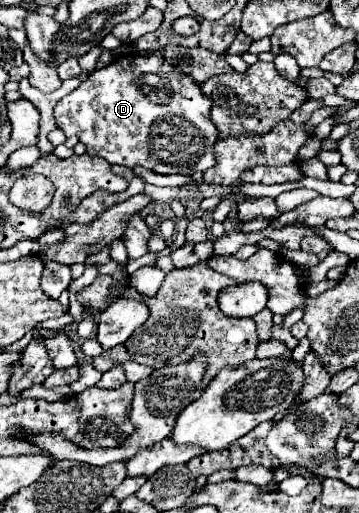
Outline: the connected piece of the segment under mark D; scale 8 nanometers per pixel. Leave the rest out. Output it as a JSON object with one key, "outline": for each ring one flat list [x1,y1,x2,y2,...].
{"outline":[[151,52,151,54,141,54,141,56,139,54,121,54,109,66,105,66,101,70,95,70,85,82,81,82,81,86,77,90,73,90,63,100,59,100,57,106,55,106,55,120,57,120,57,128,61,128,65,132,65,136,73,134,87,146,87,154,101,156,109,164,123,164,123,166,129,166,129,168,141,164,143,168,147,168,147,170,151,170,155,174,189,174,191,176,197,170,205,172,205,170,215,166,215,142,219,138,219,132,217,132,217,128,215,128,215,124,211,122,211,116,209,116,211,114,211,106,213,106,213,102,211,102,209,96,203,94,201,86,189,74,183,74,173,64,169,64,163,58,161,52]]}

